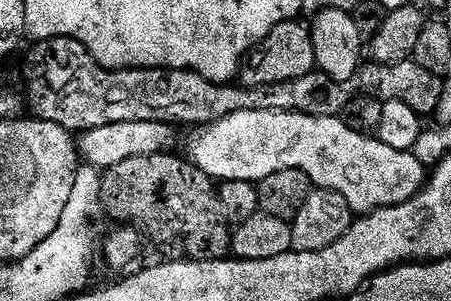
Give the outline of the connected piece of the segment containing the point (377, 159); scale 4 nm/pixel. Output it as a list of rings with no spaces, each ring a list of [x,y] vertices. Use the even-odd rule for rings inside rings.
[[[243,110],[198,132],[201,133],[193,140],[191,159],[214,182],[258,182],[283,170],[301,170],[313,186],[343,194],[354,214],[407,202],[427,183],[427,168],[412,152],[391,150],[379,138],[351,130],[336,116]]]

